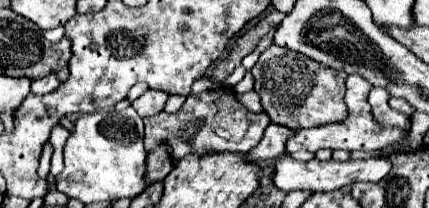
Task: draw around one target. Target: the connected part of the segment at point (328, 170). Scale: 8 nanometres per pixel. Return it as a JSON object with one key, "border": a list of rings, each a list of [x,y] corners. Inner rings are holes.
{"border":[[[284,155],[280,159],[276,159],[276,171],[274,171],[274,185],[282,191],[296,191],[296,189],[310,189],[310,191],[334,191],[340,189],[344,185],[352,185],[356,181],[380,181],[382,177],[388,175],[390,171],[390,163],[382,157],[382,159],[368,159],[368,161],[344,161],[338,163],[334,159],[330,161],[320,161],[320,159],[312,159],[312,161],[294,161],[290,155]]]}

